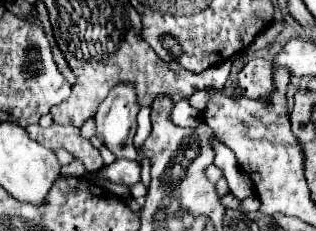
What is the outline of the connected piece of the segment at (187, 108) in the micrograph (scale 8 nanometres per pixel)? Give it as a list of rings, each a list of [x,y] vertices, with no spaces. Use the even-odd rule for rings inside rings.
[[[183,98],[183,100],[179,100],[179,102],[175,104],[175,108],[173,108],[173,112],[171,112],[171,120],[173,120],[177,126],[187,126],[187,128],[193,126],[193,128],[197,128],[197,126],[201,126],[203,116],[201,116],[201,112],[199,112],[197,108],[191,106],[189,98]]]

